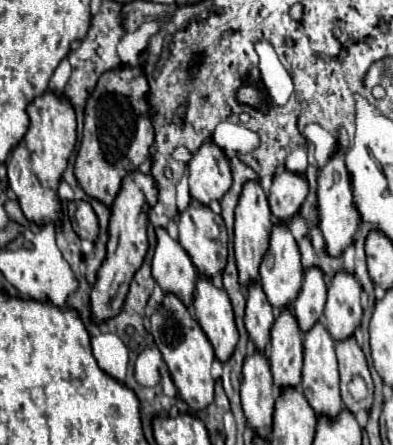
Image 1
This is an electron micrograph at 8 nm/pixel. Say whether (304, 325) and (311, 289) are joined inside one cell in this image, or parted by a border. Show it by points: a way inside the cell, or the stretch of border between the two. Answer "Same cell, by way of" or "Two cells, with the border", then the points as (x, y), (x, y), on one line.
Same cell, by way of (304, 307)

